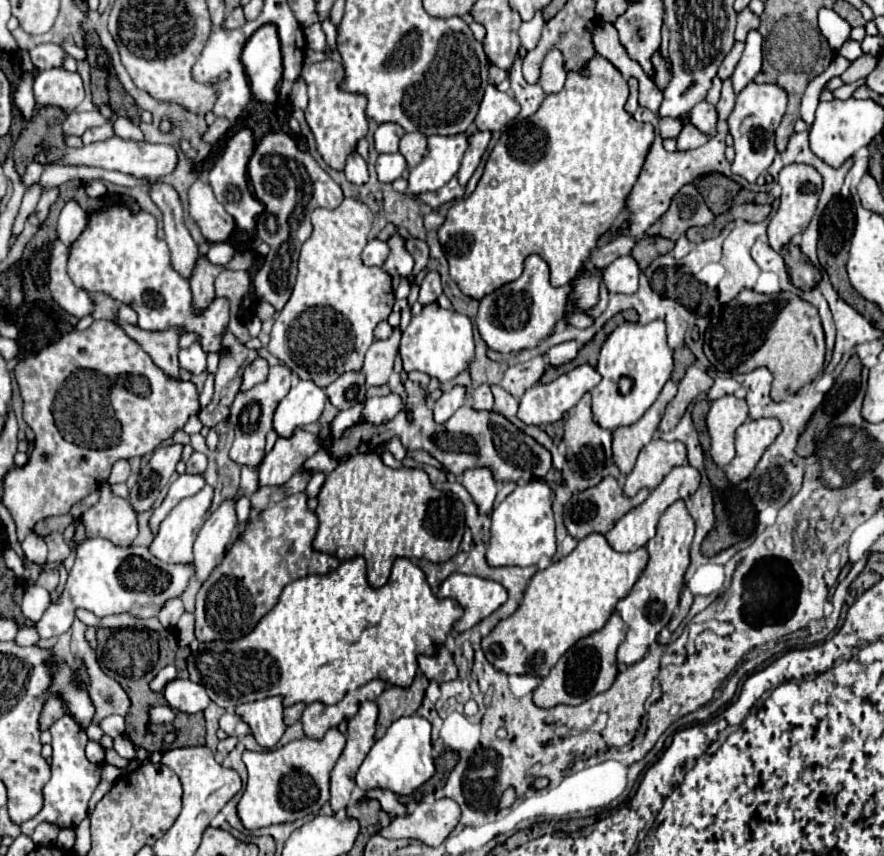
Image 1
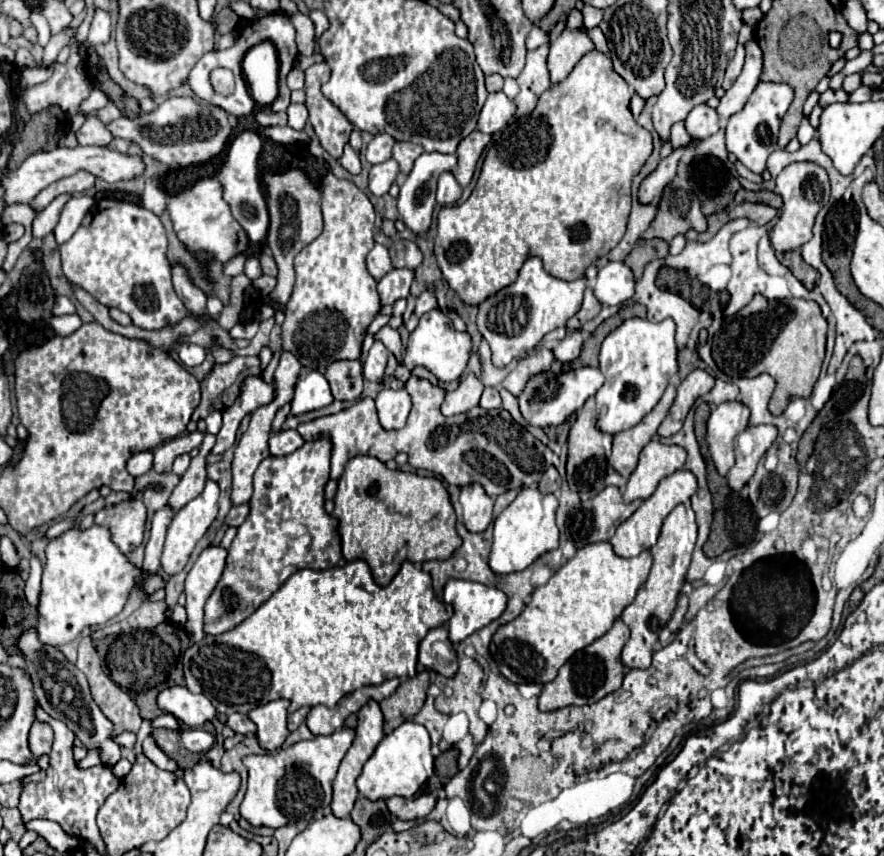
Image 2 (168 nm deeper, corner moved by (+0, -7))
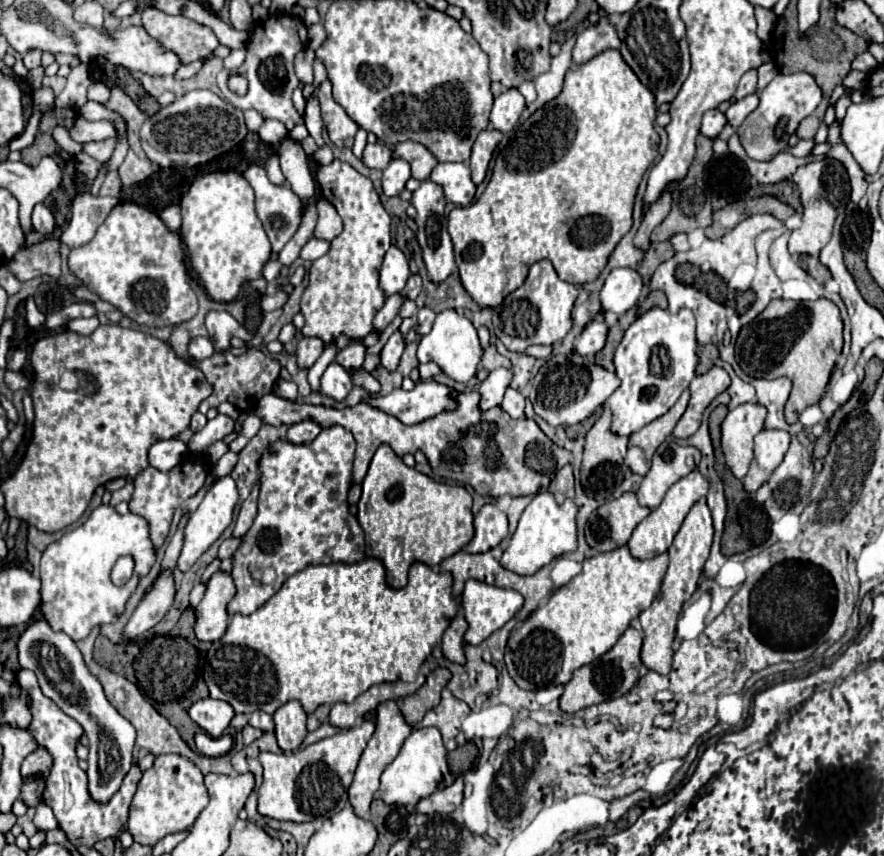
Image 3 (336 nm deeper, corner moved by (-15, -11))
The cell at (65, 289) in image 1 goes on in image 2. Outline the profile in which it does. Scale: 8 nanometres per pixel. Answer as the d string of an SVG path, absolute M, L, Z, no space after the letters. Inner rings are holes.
M57 296L55 298L55 306L53 306L53 314L55 316L61 316L61 314L73 314L75 312L75 306L69 298L65 296Z

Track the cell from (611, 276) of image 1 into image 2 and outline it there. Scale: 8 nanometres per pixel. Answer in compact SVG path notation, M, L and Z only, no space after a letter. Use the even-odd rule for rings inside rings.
M609 262L607 266L599 268L599 274L593 282L593 292L597 300L605 306L623 304L633 296L633 288L633 272L623 262Z

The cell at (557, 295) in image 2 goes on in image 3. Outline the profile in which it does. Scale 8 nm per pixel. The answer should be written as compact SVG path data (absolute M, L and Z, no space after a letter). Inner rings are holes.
M540 260L530 268L526 282L504 298L500 310L492 310L494 332L502 344L516 354L524 354L526 348L534 344L554 344L562 340L572 328L574 302L576 286L560 280L550 260Z

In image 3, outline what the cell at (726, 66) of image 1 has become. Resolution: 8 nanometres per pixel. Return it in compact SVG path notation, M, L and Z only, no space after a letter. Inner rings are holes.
M748 70L742 78L740 78L740 84L738 84L738 90L736 90L736 100L748 96L756 92L756 70Z

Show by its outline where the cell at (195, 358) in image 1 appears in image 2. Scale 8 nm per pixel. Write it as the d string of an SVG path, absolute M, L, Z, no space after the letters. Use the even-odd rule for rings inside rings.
M181 344L179 346L179 358L185 366L197 366L205 360L205 348L197 344Z

